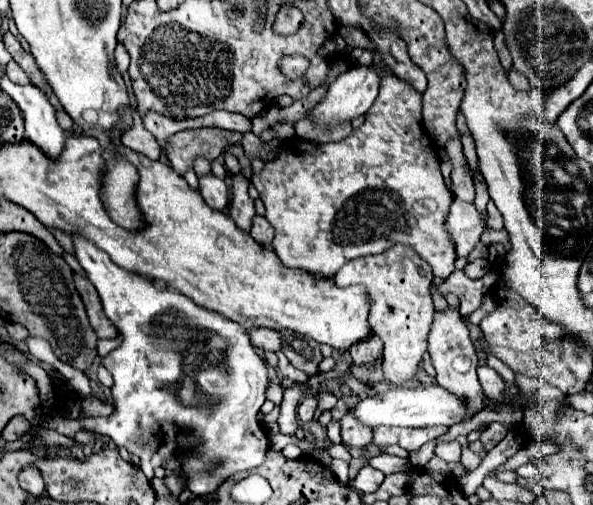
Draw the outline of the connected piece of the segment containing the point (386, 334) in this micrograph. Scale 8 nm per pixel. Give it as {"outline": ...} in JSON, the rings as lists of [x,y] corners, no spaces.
{"outline":[[[394,244],[378,256],[350,260],[334,276],[334,282],[340,284],[340,288],[352,284],[362,284],[366,288],[366,298],[370,300],[368,322],[372,326],[372,332],[378,334],[384,342],[382,372],[388,384],[406,386],[410,380],[414,380],[422,356],[428,350],[426,340],[436,312],[428,292],[432,278],[434,274],[430,264],[426,264],[412,248],[406,248],[402,244]]]}

